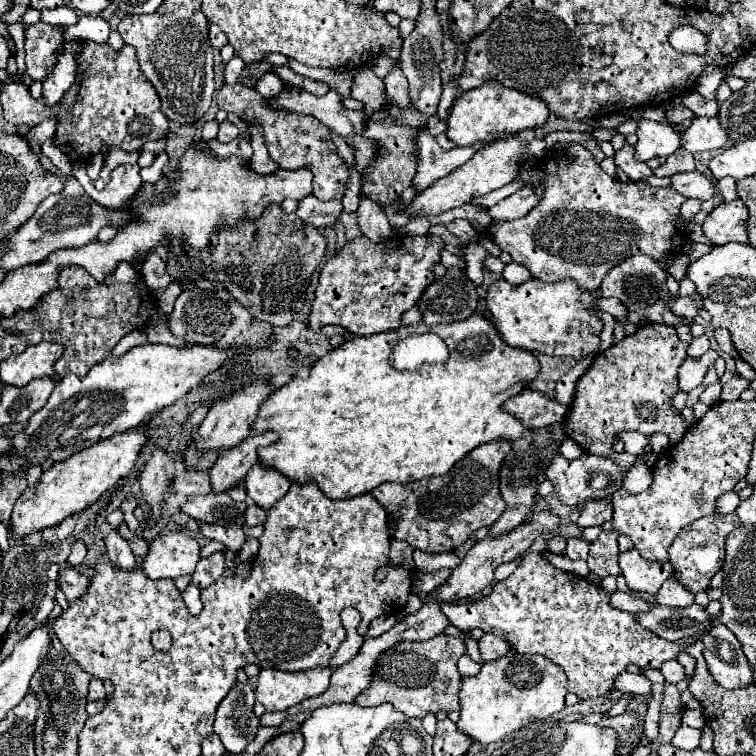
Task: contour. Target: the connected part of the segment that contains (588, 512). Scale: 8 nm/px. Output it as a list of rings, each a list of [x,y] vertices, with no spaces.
[[[593,500],[593,502],[585,502],[581,512],[579,512],[579,520],[577,526],[579,528],[589,528],[589,526],[601,526],[605,522],[609,522],[613,518],[613,510],[611,510],[611,500]]]

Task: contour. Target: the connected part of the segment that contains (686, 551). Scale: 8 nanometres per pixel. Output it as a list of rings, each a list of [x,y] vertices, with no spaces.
[[[711,514],[695,520],[691,526],[685,526],[669,546],[669,562],[675,568],[675,576],[679,584],[683,584],[689,592],[697,594],[709,588],[711,578],[721,570],[725,560],[725,538],[739,526],[737,514]]]

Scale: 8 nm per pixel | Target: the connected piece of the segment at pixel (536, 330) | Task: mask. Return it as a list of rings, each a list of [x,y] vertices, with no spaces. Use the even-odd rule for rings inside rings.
[[[533,278],[519,286],[505,280],[493,282],[487,292],[483,314],[495,324],[501,338],[513,348],[549,356],[573,356],[579,360],[589,356],[599,346],[603,320],[597,316],[597,310],[597,296],[581,290],[573,280],[547,284]]]

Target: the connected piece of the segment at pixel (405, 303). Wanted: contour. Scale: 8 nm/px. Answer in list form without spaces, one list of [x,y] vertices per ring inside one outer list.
[[[407,236],[407,238],[393,238],[391,242],[379,242],[373,244],[369,238],[355,238],[347,242],[337,256],[333,256],[329,262],[325,262],[319,278],[319,286],[315,292],[311,316],[309,316],[309,328],[321,330],[327,324],[335,324],[345,328],[351,334],[369,336],[377,332],[395,330],[401,326],[403,312],[411,310],[419,298],[423,296],[425,288],[435,280],[433,266],[441,260],[441,248],[445,248],[443,238],[439,236]]]

